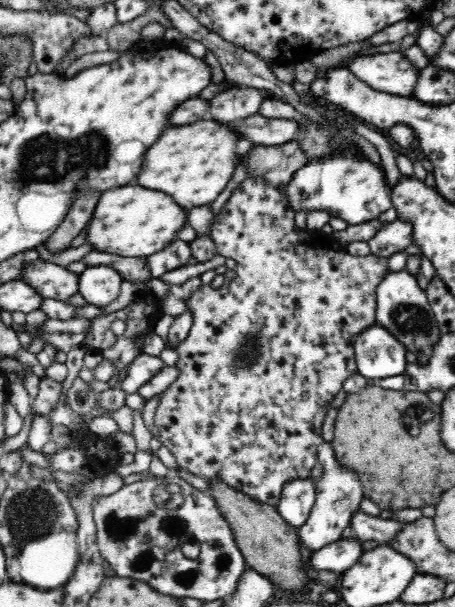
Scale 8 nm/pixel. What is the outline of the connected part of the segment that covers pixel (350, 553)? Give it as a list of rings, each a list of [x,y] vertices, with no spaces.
[[[352,533],[346,539],[332,542],[313,552],[310,565],[318,572],[331,571],[343,574],[360,561],[364,552],[362,542]]]

